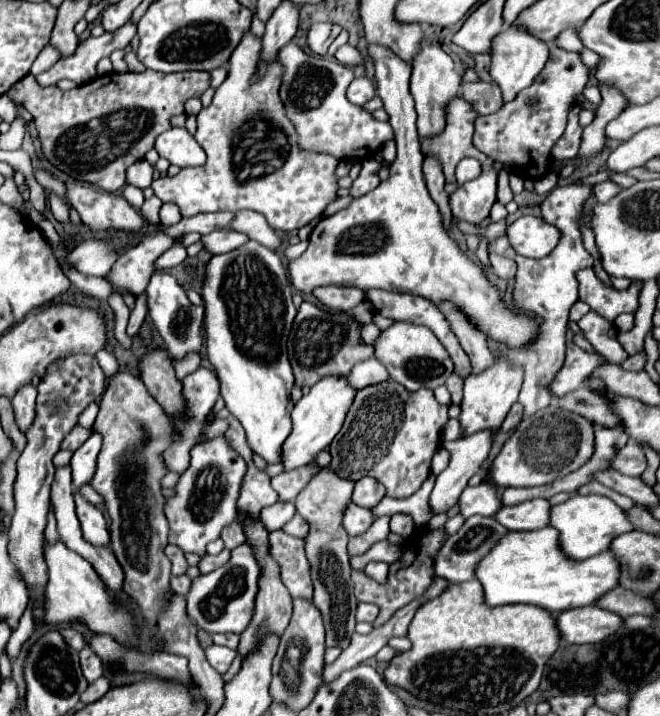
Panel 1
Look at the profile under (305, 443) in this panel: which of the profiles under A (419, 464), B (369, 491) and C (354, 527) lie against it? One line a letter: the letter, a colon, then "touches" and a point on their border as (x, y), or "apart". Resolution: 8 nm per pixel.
A: touches (344, 420)
B: apart
C: apart

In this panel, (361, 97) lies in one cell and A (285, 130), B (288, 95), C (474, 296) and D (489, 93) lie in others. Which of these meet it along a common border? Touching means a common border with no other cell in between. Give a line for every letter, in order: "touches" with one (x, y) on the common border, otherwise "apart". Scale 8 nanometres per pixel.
A: apart
B: touches (347, 97)
C: touches (375, 87)
D: apart

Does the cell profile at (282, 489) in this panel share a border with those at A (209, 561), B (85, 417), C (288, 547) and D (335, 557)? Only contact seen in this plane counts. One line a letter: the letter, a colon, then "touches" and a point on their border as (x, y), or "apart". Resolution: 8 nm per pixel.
A: apart
B: apart
C: apart
D: touches (305, 485)

